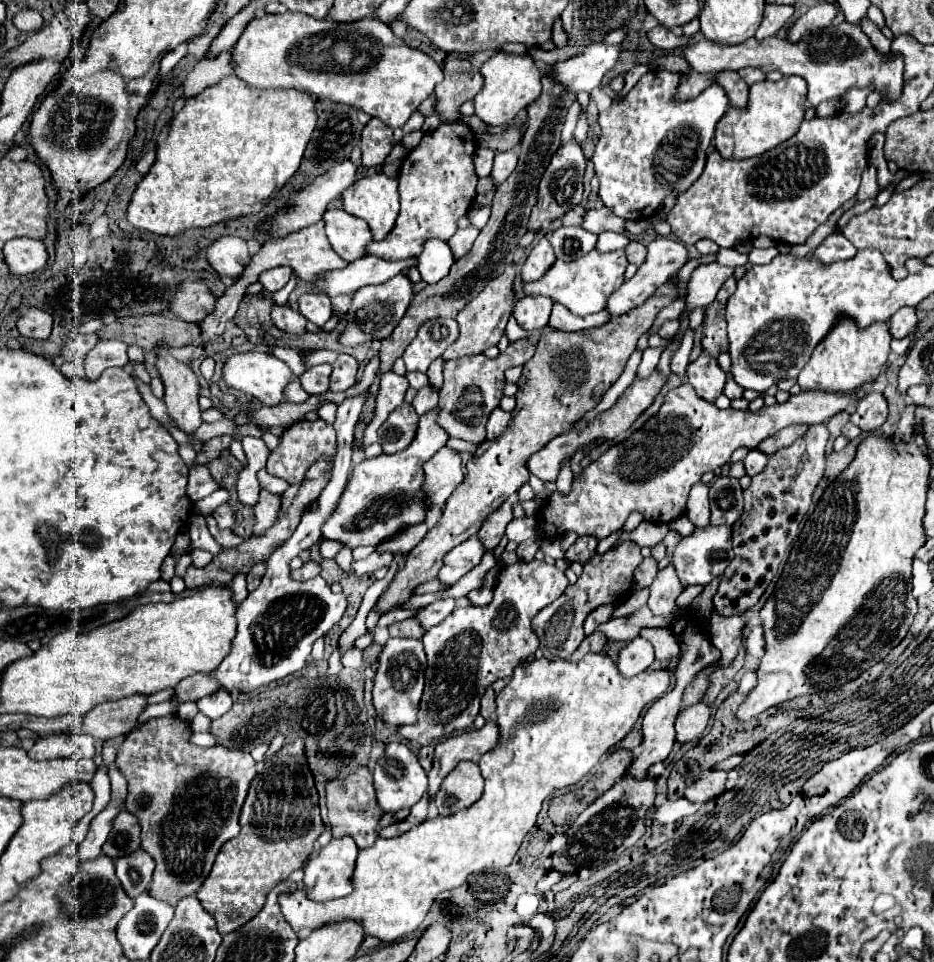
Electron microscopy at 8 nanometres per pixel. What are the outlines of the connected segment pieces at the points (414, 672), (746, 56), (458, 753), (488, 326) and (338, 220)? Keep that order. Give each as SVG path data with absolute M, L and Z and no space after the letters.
M388 639L380 653L380 669L374 679L374 707L376 713L382 717L384 723L392 727L414 725L418 715L418 705L424 691L424 669L426 669L426 655L424 645L418 639Z
M842 21L836 27L812 31L798 43L790 43L780 37L768 37L762 41L748 39L742 45L726 47L704 39L686 47L682 55L690 63L690 67L700 73L720 73L728 69L738 71L742 67L774 67L782 75L804 77L808 81L808 101L812 103L812 107L818 107L822 101L842 99L852 87L866 89L870 85L888 101L896 101L902 95L904 85L902 55L898 53L898 57L894 57L892 53L876 51L862 27L848 21Z
M486 721L482 729L454 735L438 743L434 753L434 767L428 773L428 795L436 795L442 779L458 765L458 761L470 759L478 763L476 757L482 757L482 753L488 753L494 749L494 745L498 745L498 725L494 725L494 721Z
M506 267L506 271L488 281L488 285L484 287L484 291L474 297L456 317L458 325L460 325L460 337L444 351L442 359L448 361L448 359L458 359L458 357L464 357L464 355L478 355L478 353L484 353L488 347L492 345L498 345L502 333L504 333L504 327L508 323L508 317L512 313L512 303L514 303L514 293L512 293L512 281L516 277L516 271L514 267Z
M328 209L322 219L326 223L330 245L344 261L354 261L364 255L364 247L372 241L366 221L346 213L344 209Z

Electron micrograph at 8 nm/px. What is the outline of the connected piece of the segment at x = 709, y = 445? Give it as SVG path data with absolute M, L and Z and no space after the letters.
M682 383L680 387L666 393L660 411L654 417L650 417L638 431L634 431L626 441L612 445L596 461L592 461L586 469L582 469L582 473L574 477L572 491L568 495L562 495L560 491L552 493L552 497L546 501L546 505L540 509L538 515L540 533L546 533L546 523L550 521L550 539L558 539L568 531L604 539L610 533L620 531L632 511L642 513L646 521L670 523L686 513L686 501L692 485L696 485L704 473L722 467L738 447L756 449L760 441L764 441L766 437L778 433L788 425L822 423L840 411L856 407L858 399L862 397L864 389L862 393L854 393L854 397L838 397L838 393L800 391L782 405L776 403L772 407L762 407L760 411L738 411L738 409L718 409L714 403L698 397L688 383Z

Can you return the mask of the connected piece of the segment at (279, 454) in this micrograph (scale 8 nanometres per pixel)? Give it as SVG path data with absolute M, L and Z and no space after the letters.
M322 419L316 421L296 421L290 427L286 427L286 431L280 437L278 447L270 453L268 457L268 473L286 479L290 485L302 481L302 477L306 477L306 469L310 469L310 465L314 465L314 461L318 461L318 457L334 457L336 455L336 433L334 427L328 425Z

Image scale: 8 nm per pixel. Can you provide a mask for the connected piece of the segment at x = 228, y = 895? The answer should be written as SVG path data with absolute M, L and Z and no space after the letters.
M300 739L290 745L284 745L272 759L258 763L258 775L250 785L246 803L240 813L240 827L242 827L240 835L226 841L226 845L220 849L214 861L210 875L206 877L200 891L196 893L202 907L214 915L220 935L236 931L246 921L250 921L266 903L268 891L274 885L286 881L286 877L292 871L304 867L304 863L308 861L314 849L314 841L324 831L324 823L320 817L320 809L318 809L318 793L314 787L314 777L306 765L304 743Z

